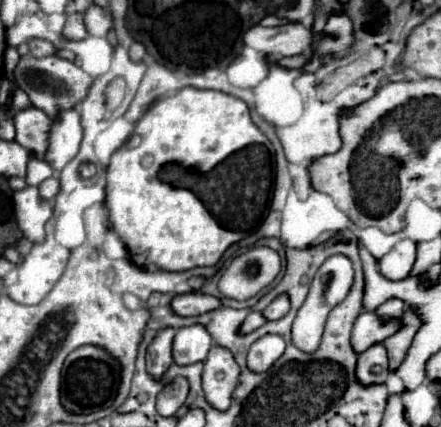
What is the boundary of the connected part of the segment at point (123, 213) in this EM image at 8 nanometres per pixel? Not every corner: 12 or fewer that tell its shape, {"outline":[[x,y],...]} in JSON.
{"outline":[[241,98],[155,102],[107,166],[107,210],[161,270],[213,266],[221,228],[163,162],[267,146]]}

